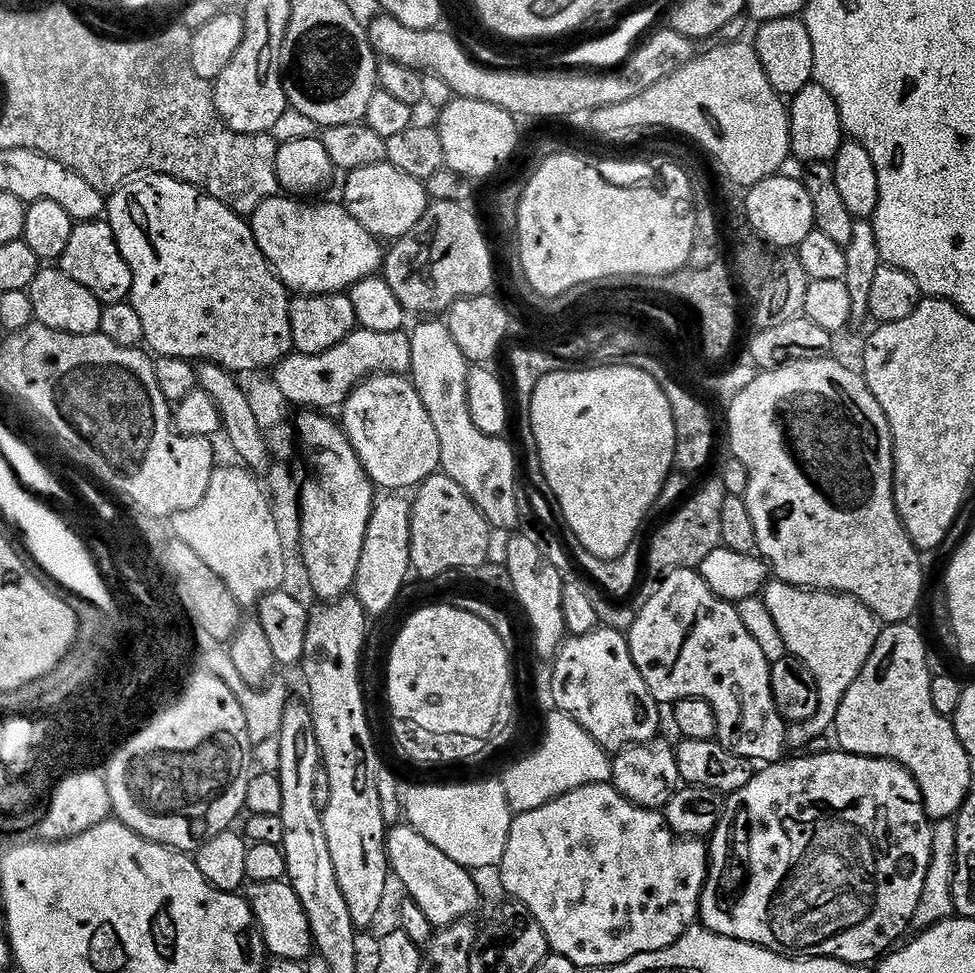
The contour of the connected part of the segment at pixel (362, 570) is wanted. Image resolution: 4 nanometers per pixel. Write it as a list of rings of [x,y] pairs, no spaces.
[[[382,492],[373,497],[372,514],[371,514],[370,522],[368,523],[368,528],[367,528],[367,542],[360,543],[360,556],[357,557],[356,568],[353,571],[352,580],[349,581],[348,587],[346,588],[349,594],[354,596],[358,595],[358,599],[361,605],[363,606],[364,611],[367,614],[367,617],[372,620],[374,620],[374,618],[382,618],[393,610],[402,592],[402,588],[404,586],[406,576],[408,572],[410,574],[412,570],[412,567],[411,567],[412,559],[410,558],[410,522],[412,521],[411,503],[407,499],[404,500],[400,496],[403,496],[403,495],[400,495],[394,492]]]

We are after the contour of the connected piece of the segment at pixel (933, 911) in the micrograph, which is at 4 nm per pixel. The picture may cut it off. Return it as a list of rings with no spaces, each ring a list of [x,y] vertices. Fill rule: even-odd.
[[[930,818],[926,822],[926,830],[930,839],[928,839],[928,864],[924,864],[924,880],[920,884],[920,893],[912,900],[914,911],[908,919],[908,924],[904,924],[904,932],[900,932],[896,940],[892,940],[893,950],[910,946],[921,932],[957,915],[956,822],[952,818]]]

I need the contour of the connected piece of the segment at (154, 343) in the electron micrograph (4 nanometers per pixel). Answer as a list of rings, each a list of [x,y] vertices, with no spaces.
[[[148,172],[147,174],[137,175],[135,178],[123,183],[115,192],[111,193],[106,200],[106,220],[107,223],[111,224],[112,232],[116,235],[116,245],[118,250],[122,254],[122,258],[130,266],[132,271],[132,295],[130,297],[130,303],[132,309],[138,314],[138,318],[142,322],[144,327],[144,338],[147,344],[147,347],[152,347],[156,351],[155,355],[157,357],[176,357],[178,359],[187,360],[189,362],[197,362],[196,360],[213,360],[216,364],[221,364],[224,368],[233,368],[236,371],[236,374],[243,373],[255,373],[257,370],[264,370],[260,368],[271,369],[273,366],[280,363],[285,356],[289,355],[293,351],[294,345],[292,342],[292,331],[290,330],[290,304],[292,301],[292,296],[288,286],[283,280],[280,279],[275,268],[269,264],[267,258],[264,257],[264,251],[260,249],[260,244],[256,241],[256,234],[252,230],[252,225],[247,219],[243,220],[239,216],[241,213],[237,211],[231,203],[225,202],[219,196],[213,196],[207,191],[201,190],[196,187],[194,184],[188,184],[185,180],[177,180],[175,176],[166,176],[163,172]]]

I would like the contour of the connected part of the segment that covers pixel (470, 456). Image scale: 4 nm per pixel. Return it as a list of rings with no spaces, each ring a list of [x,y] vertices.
[[[447,323],[420,324],[412,336],[412,372],[411,379],[420,391],[422,402],[426,404],[428,413],[432,416],[434,430],[440,443],[440,462],[443,475],[458,482],[471,494],[476,503],[488,518],[489,524],[504,528],[512,528],[520,520],[520,468],[516,465],[516,452],[507,444],[507,439],[498,436],[487,436],[474,426],[474,418],[470,418],[466,382],[470,361],[462,349],[456,345],[452,331]]]

